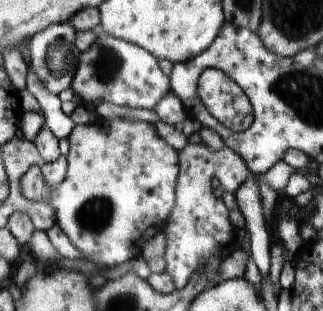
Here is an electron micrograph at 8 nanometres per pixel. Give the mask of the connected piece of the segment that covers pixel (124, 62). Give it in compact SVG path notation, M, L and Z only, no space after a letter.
M97 23L93 29L95 41L79 55L79 63L73 75L73 87L75 99L83 105L97 105L97 103L113 103L113 105L125 105L131 109L149 109L157 107L161 103L161 97L171 91L169 77L165 77L159 71L157 57L149 55L145 49L115 39L113 35L105 33L105 29Z

